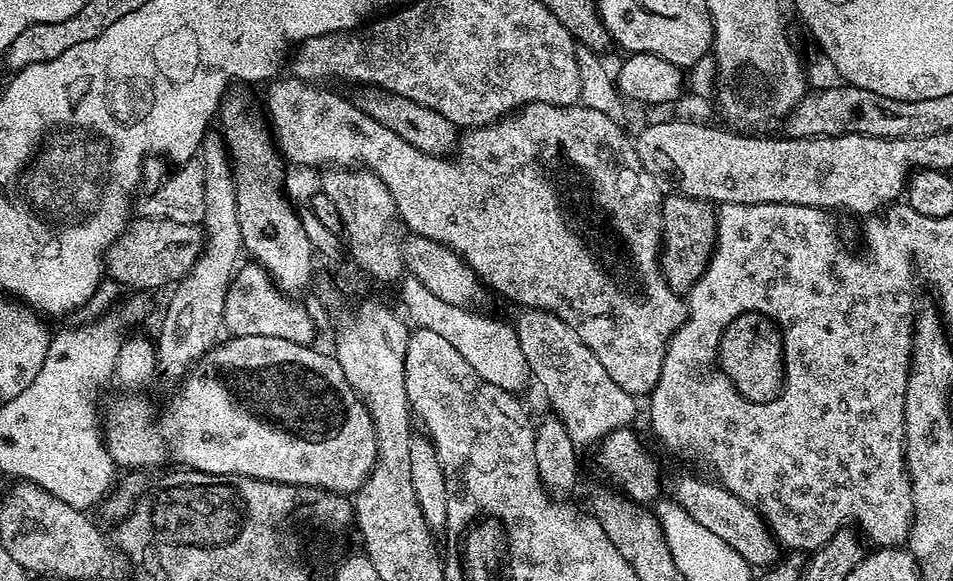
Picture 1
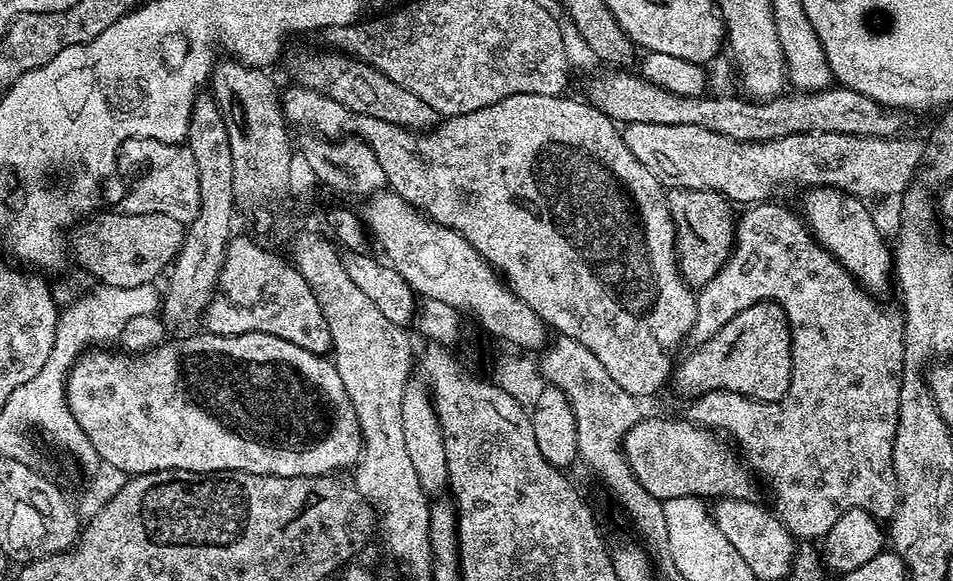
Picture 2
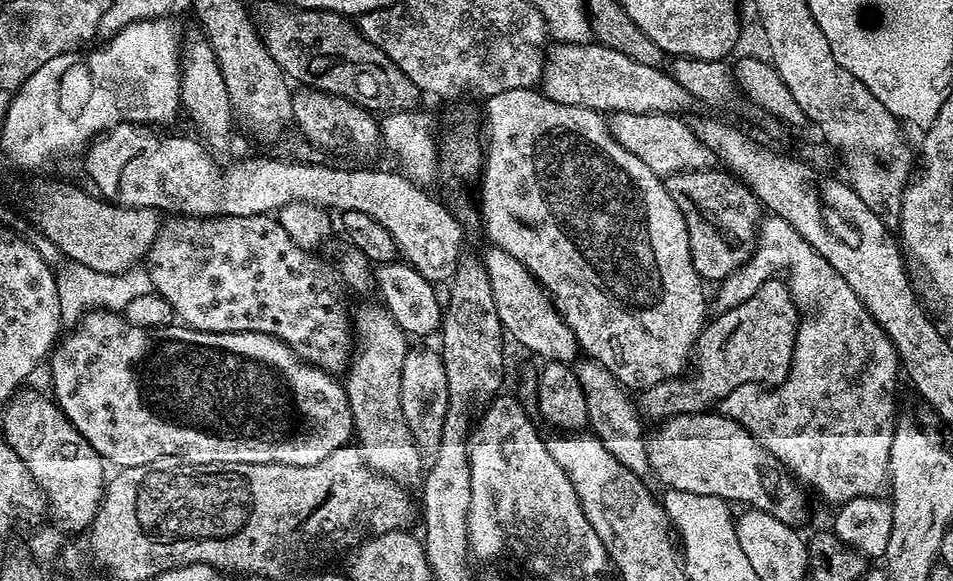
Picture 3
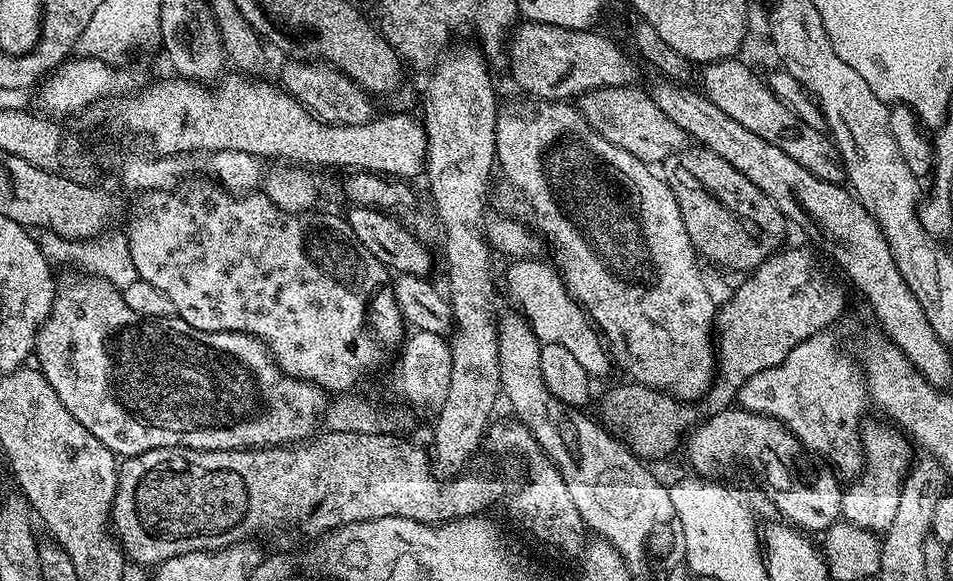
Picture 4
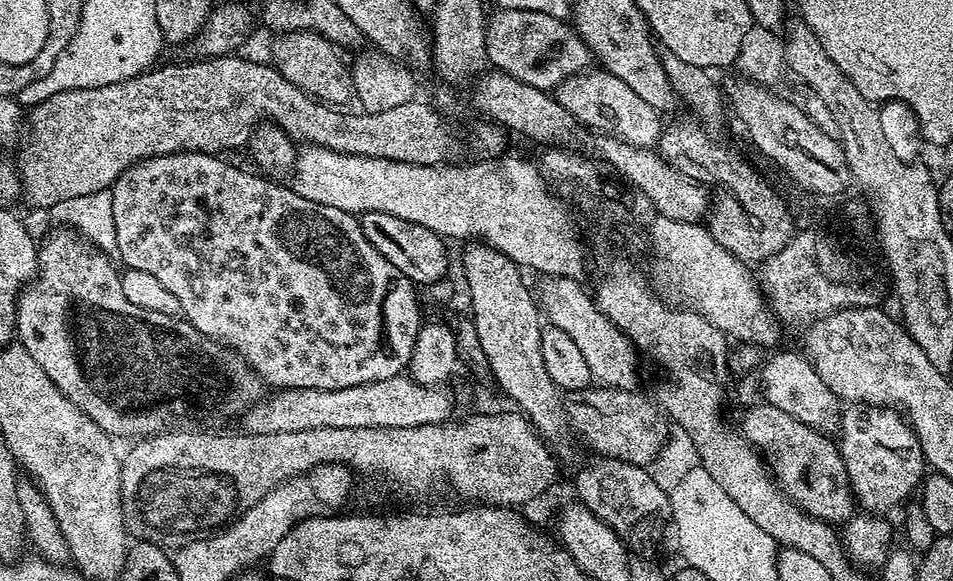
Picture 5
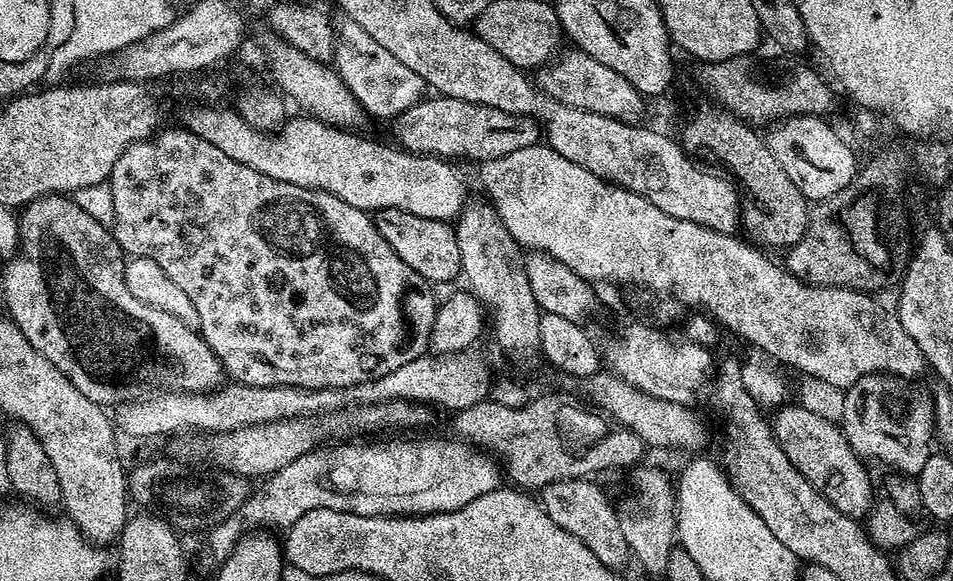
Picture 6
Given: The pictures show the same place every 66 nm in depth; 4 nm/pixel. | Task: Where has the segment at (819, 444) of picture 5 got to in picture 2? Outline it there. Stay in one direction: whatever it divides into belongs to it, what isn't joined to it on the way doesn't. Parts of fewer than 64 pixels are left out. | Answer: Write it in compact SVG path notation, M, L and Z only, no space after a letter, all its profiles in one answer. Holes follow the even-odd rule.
M641 418L626 434L623 449L634 478L655 500L663 502L683 496L757 499L753 473L734 451L733 445L713 429L693 424L687 418Z

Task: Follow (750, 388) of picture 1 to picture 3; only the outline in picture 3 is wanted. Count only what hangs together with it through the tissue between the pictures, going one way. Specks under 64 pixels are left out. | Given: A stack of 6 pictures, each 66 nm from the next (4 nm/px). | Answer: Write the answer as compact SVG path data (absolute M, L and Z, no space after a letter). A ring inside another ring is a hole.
M783 279L768 280L753 296L746 298L746 302L734 306L728 312L713 315L705 323L694 349L696 372L689 371L677 379L658 382L658 386L650 386L639 393L638 411L641 417L645 421L663 422L675 416L707 412L713 406L719 405L720 401L726 398L726 394L738 390L738 386L746 386L747 384L775 386L781 384L788 377L788 371L792 365L796 332L800 329L801 319L801 313L798 311L796 303L792 301L792 295L788 292L788 285L784 283Z

